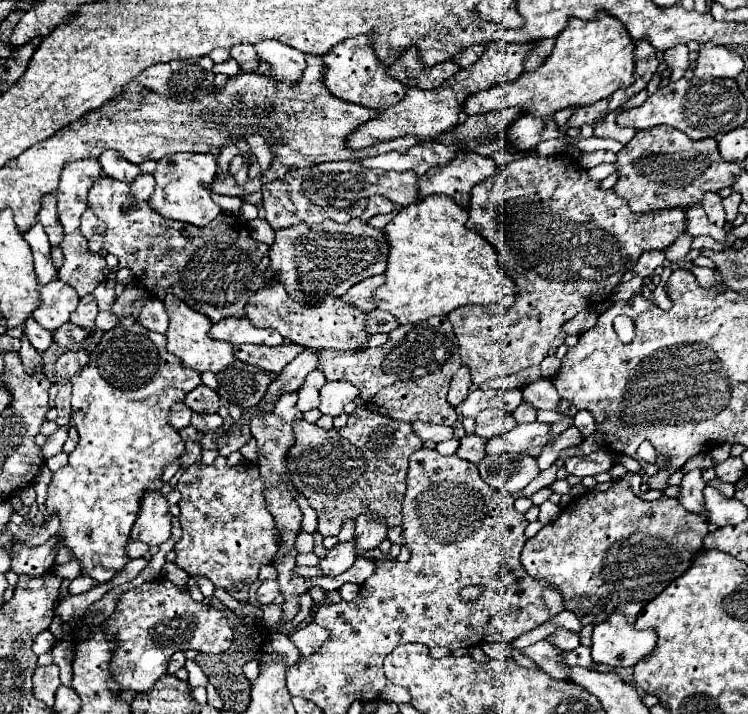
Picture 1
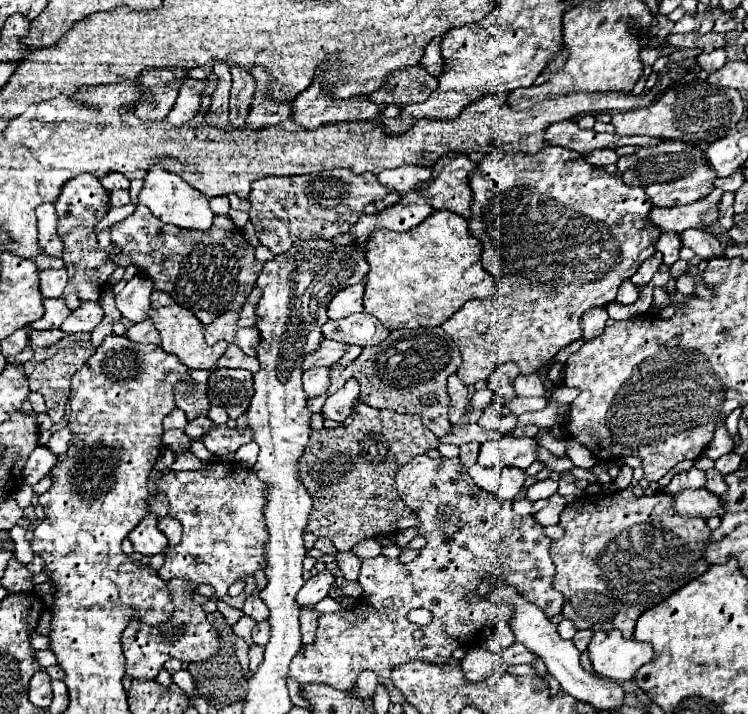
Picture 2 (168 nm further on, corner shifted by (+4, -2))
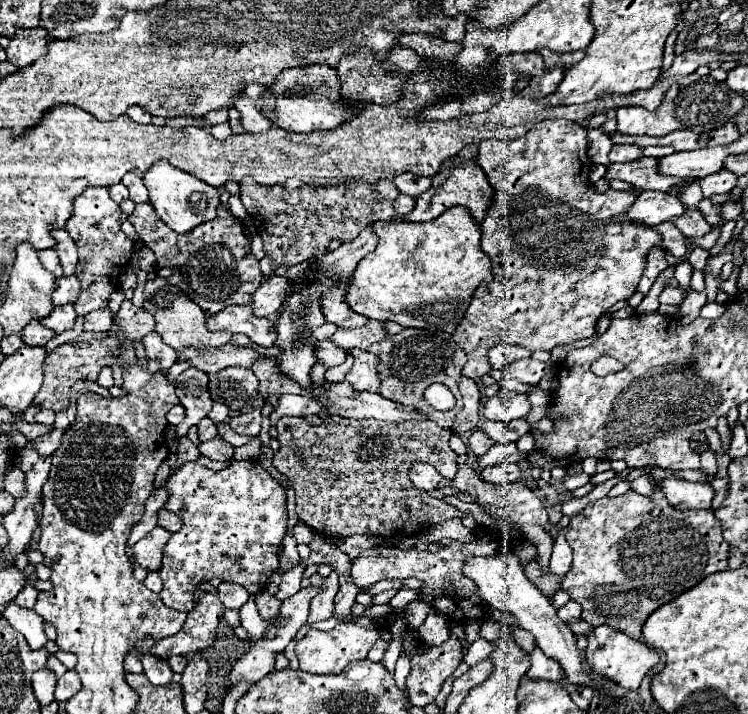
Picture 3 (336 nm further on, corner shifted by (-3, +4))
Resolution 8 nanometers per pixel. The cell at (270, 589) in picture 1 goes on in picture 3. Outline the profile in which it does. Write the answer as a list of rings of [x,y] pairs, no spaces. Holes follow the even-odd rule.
[[[259,592],[253,596],[255,598],[255,604],[257,604],[257,610],[259,610],[259,616],[265,618],[265,620],[273,620],[279,616],[279,608],[281,608],[281,600],[277,596],[271,596],[269,592]]]

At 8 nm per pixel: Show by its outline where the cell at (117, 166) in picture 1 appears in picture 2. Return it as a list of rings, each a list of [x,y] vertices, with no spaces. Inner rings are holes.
[[[112,172],[112,174],[108,174],[108,176],[104,176],[104,180],[100,180],[102,182],[102,186],[108,190],[108,192],[112,192],[112,190],[128,190],[130,188],[130,180],[128,178],[124,178],[124,176],[120,176],[118,172]]]

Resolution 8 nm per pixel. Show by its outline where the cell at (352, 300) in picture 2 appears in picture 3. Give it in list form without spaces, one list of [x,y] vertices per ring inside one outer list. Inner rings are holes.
[[[343,282],[343,286],[333,286],[323,298],[321,298],[321,306],[323,306],[323,314],[327,318],[327,322],[333,322],[341,328],[357,328],[367,324],[369,318],[363,318],[361,314],[355,314],[351,310],[351,306],[347,306],[347,282]]]

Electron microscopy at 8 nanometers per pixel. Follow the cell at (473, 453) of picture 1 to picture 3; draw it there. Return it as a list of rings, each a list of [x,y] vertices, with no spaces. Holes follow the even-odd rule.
[[[475,430],[475,432],[469,436],[469,450],[473,452],[475,458],[483,456],[485,450],[489,450],[491,444],[493,444],[493,440],[491,440],[485,432],[481,432],[481,430]]]

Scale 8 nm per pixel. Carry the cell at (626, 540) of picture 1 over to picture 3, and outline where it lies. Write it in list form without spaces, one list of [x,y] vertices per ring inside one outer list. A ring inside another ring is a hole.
[[[629,490],[623,496],[605,496],[593,504],[587,504],[571,518],[565,538],[573,550],[573,564],[563,578],[563,590],[571,596],[571,600],[583,606],[581,618],[591,626],[607,624],[635,640],[641,640],[641,626],[653,610],[693,588],[705,576],[727,570],[729,546],[723,540],[721,522],[715,518],[713,510],[681,512],[673,508],[667,498],[663,498],[663,490],[655,490],[651,498]]]

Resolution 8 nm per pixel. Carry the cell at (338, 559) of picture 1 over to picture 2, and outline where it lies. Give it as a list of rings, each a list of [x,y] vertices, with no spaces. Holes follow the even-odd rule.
[[[330,570],[320,572],[318,576],[312,576],[308,582],[304,582],[300,592],[296,594],[296,604],[300,608],[304,608],[304,606],[312,606],[312,604],[320,602],[322,598],[328,596],[332,582],[334,582],[334,574]]]

